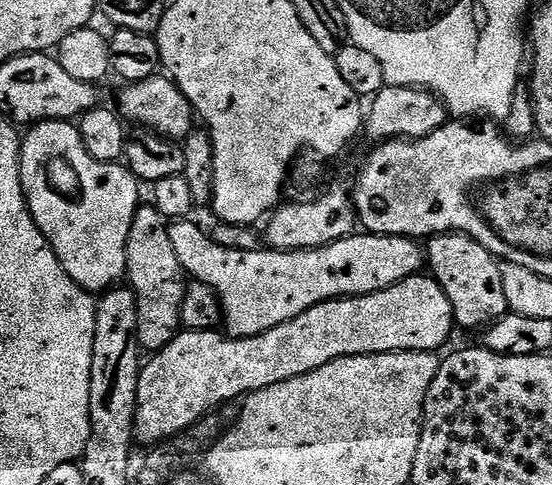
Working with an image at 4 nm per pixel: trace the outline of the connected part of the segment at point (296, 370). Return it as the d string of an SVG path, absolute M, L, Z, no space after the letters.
M429 274L412 276L392 284L387 290L366 296L342 296L339 300L316 304L311 306L311 310L299 314L299 318L291 318L291 322L283 322L258 336L226 338L217 330L182 330L167 347L160 348L144 361L137 387L135 436L138 441L146 440L149 446L156 446L162 440L170 440L180 432L186 432L192 424L210 415L228 400L240 401L267 386L299 378L327 366L332 360L342 360L348 356L377 356L381 352L436 353L437 348L448 342L452 332L455 332L453 306L443 286L439 286L439 282Z

